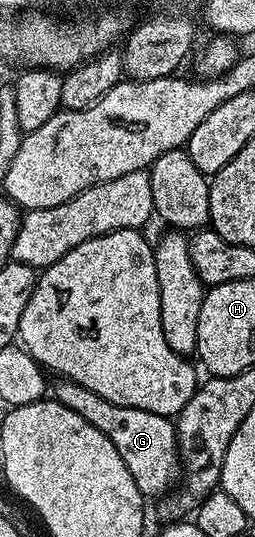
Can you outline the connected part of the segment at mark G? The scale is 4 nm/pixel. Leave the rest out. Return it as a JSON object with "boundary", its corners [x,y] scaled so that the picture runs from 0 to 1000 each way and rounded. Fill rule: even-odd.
{"boundary":[[[263,706],[224,711],[216,745],[235,747],[243,758],[275,758],[275,765],[322,773],[337,788],[384,795],[384,803],[447,825],[463,847],[478,847],[478,862],[494,862],[494,877],[525,885],[525,899],[541,899],[541,914],[569,927],[624,927],[678,909],[714,858],[690,829],[690,788],[678,778],[604,773],[604,765],[557,765],[541,758],[431,750],[431,743],[400,743],[400,736],[369,736],[369,728]]]}

